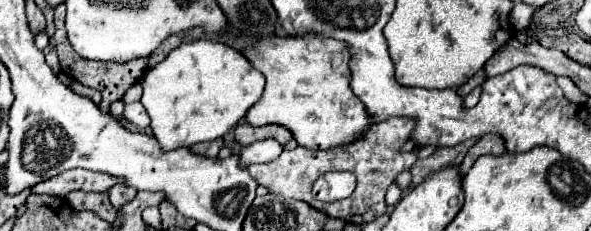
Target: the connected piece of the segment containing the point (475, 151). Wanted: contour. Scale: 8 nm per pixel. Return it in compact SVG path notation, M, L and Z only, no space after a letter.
M485 134L475 146L471 146L469 154L465 156L463 164L461 164L461 172L467 174L467 170L475 164L475 160L483 154L503 154L505 152L505 142L501 142L501 138L497 138L497 134Z

